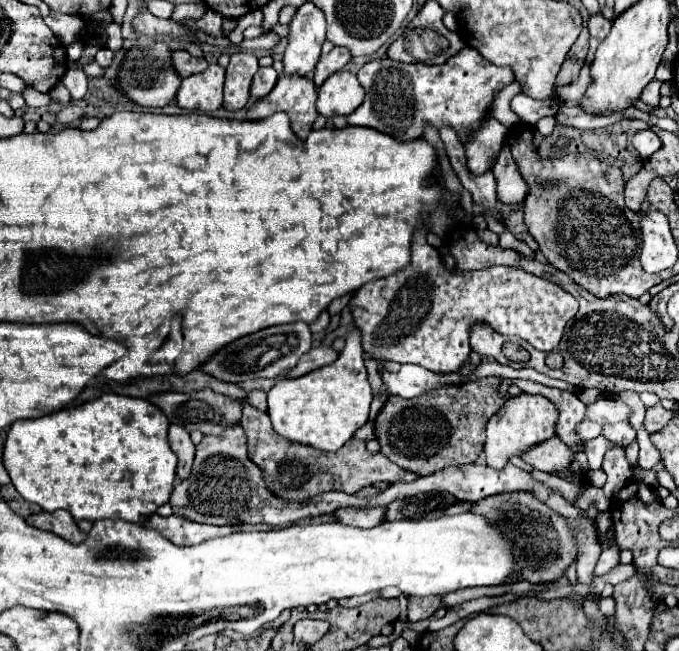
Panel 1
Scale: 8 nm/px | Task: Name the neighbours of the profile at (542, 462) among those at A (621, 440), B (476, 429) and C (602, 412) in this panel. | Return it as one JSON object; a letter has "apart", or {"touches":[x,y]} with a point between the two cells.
{"A":"apart","B":"apart","C":"apart"}

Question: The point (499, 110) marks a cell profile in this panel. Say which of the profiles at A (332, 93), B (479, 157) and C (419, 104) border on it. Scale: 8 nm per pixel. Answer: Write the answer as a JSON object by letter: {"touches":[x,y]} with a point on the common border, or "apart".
{"A":"apart","B":{"touches":[499,121]},"C":{"touches":[497,94]}}

